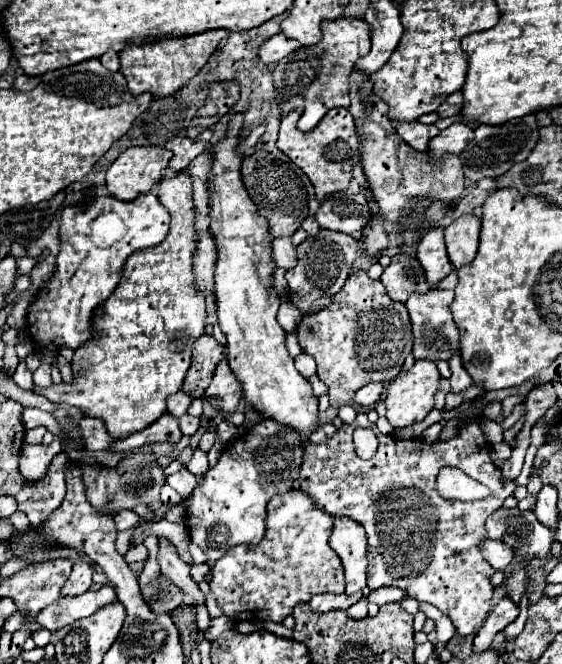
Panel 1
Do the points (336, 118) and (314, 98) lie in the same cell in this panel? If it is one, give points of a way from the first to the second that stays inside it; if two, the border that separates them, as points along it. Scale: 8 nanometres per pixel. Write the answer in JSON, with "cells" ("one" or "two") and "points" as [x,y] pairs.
{"cells":"two","points":[[283,113],[300,108],[302,115],[298,120],[298,128],[301,131],[307,132],[312,131],[331,109],[348,108]]}

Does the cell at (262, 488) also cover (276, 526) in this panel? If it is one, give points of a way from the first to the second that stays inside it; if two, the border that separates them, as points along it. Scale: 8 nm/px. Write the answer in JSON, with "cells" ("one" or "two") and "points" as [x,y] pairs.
{"cells":"two","points":[[211,569],[231,547],[236,547],[237,545],[251,546],[260,543],[261,539],[265,536],[266,508],[271,497],[293,489]]}

